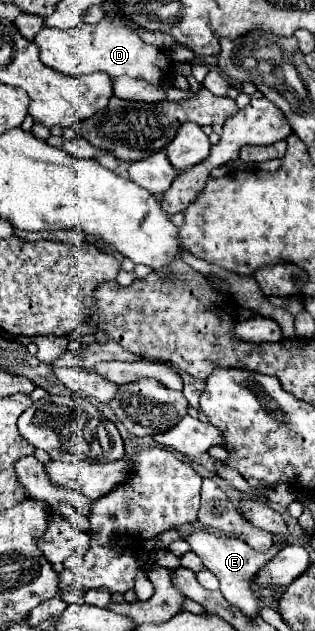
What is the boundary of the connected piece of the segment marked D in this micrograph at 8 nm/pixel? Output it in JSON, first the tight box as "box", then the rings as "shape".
{"box":[34,18,170,86],"shape":[[[104,18],[96,26],[80,24],[72,30],[42,28],[36,34],[34,44],[40,50],[40,60],[48,68],[54,68],[54,70],[68,74],[68,76],[84,76],[84,74],[92,74],[92,72],[102,70],[110,78],[130,76],[130,78],[140,78],[140,80],[146,80],[154,86],[160,86],[160,80],[170,70],[168,56],[160,48],[142,42],[142,38],[136,32],[132,32],[130,28],[126,28],[120,20],[106,20]]]}

